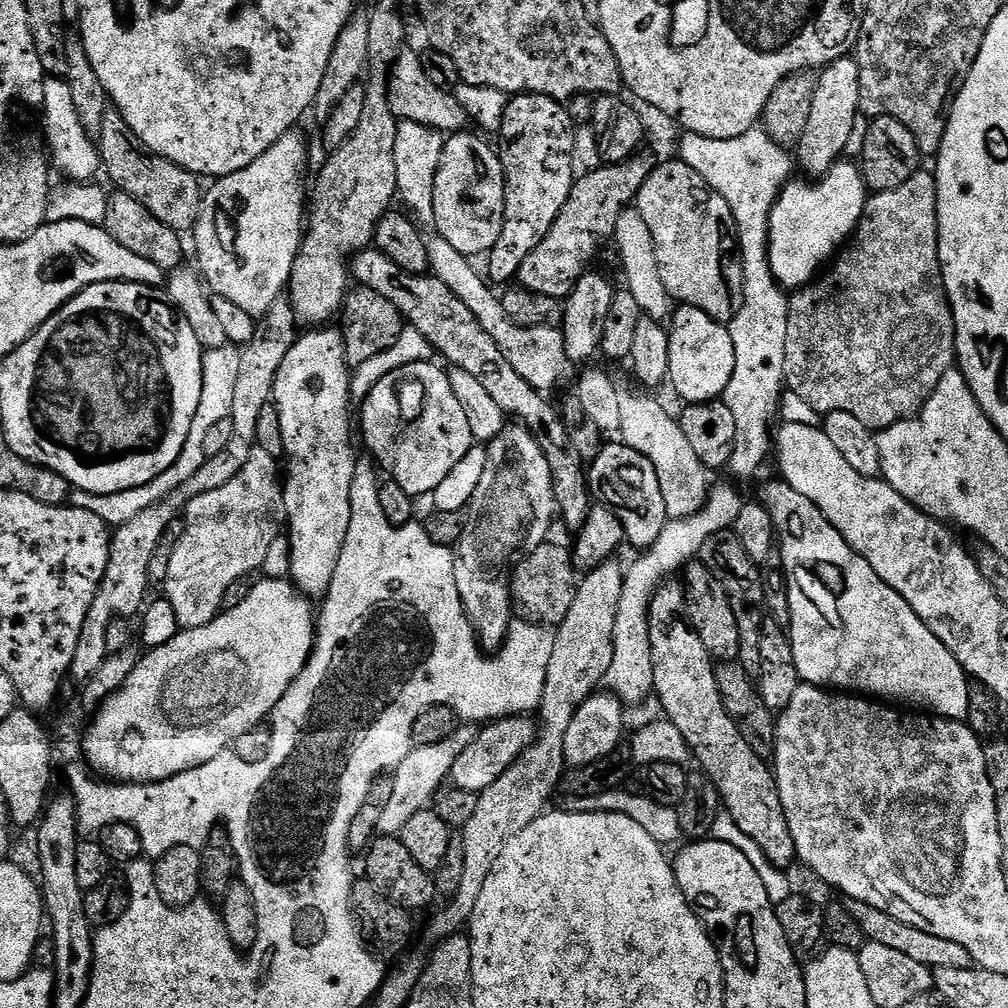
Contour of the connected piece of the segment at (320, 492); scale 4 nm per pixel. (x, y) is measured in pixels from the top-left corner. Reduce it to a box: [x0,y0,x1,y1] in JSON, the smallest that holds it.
[272,326,358,598]

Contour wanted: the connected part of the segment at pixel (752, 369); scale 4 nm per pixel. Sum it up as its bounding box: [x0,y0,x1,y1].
[678,126,794,480]

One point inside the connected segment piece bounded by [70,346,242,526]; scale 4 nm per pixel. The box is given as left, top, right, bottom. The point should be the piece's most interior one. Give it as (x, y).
(220, 366)

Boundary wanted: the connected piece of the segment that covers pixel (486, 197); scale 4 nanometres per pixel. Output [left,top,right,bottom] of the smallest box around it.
[434,130,504,258]

